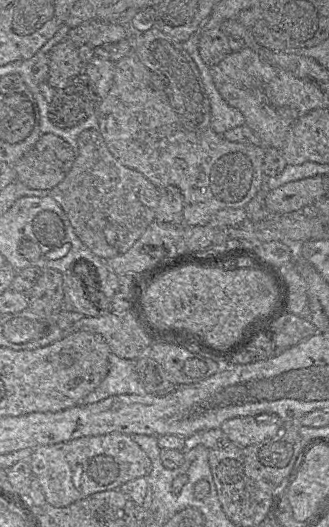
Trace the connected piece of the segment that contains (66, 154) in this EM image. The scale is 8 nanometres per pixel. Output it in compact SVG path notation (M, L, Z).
M41 134L37 143L17 163L17 180L30 189L51 190L71 169L75 153L61 137Z

